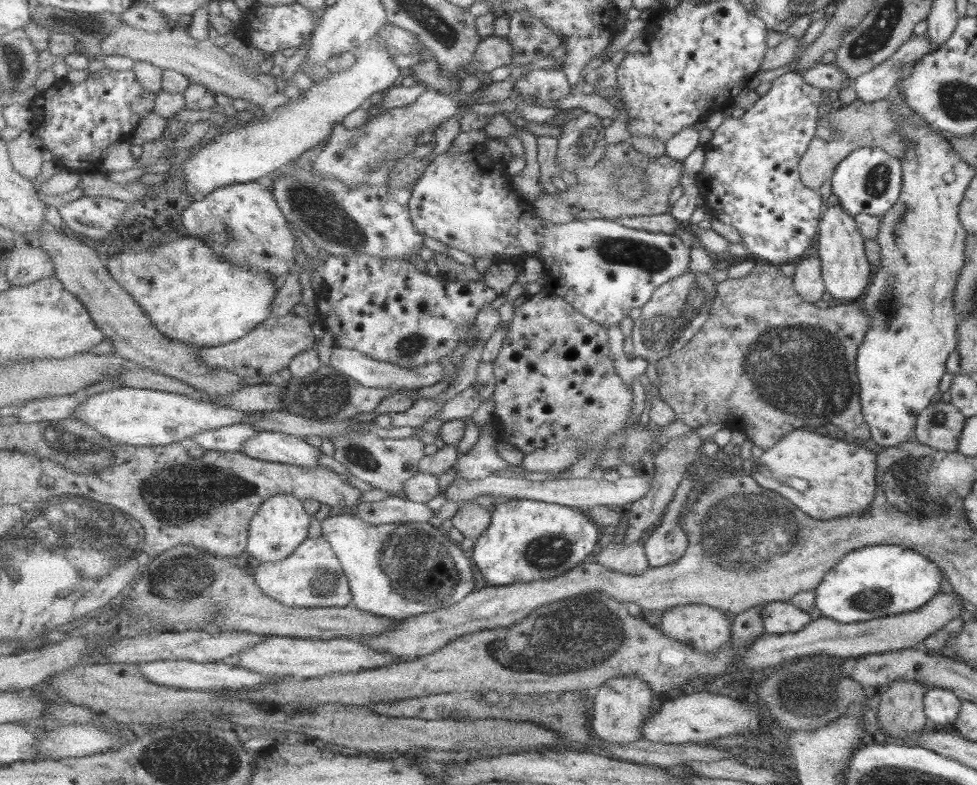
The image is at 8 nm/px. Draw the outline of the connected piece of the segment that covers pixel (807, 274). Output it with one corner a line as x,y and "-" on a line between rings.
805,255
795,262
793,275
794,290
809,303
815,303
825,293
825,284
821,275
821,260
813,255

